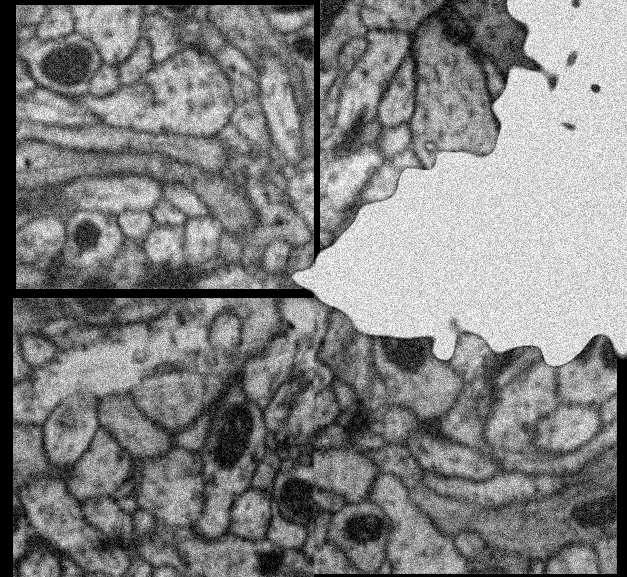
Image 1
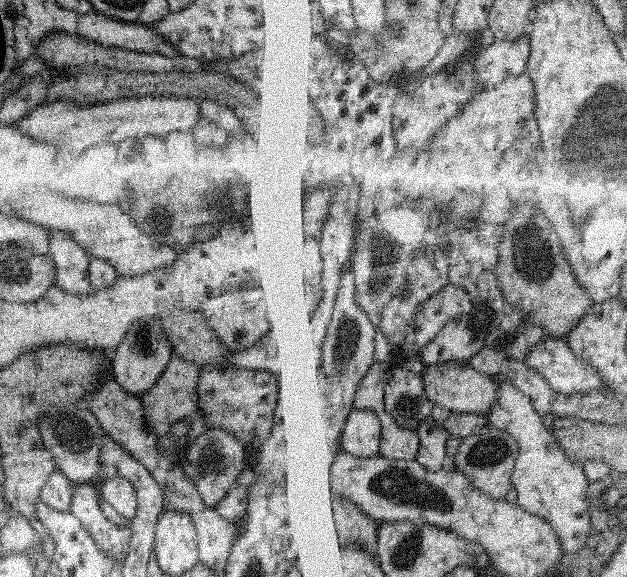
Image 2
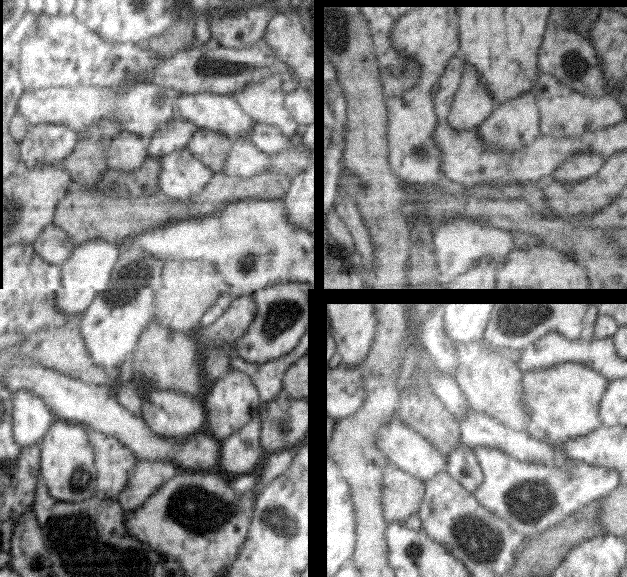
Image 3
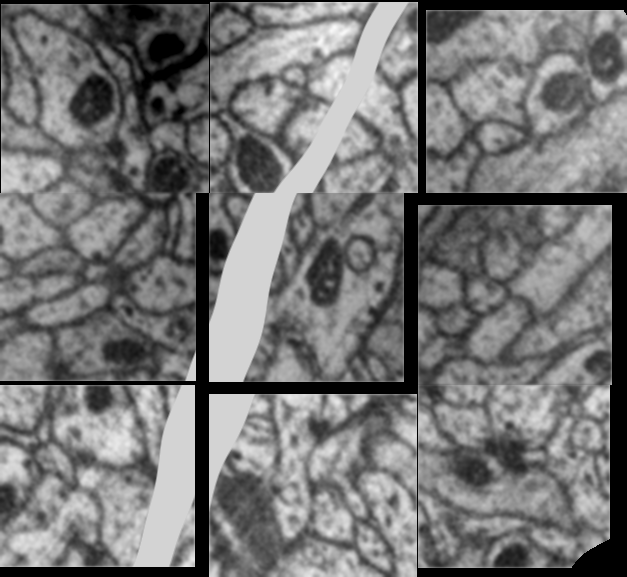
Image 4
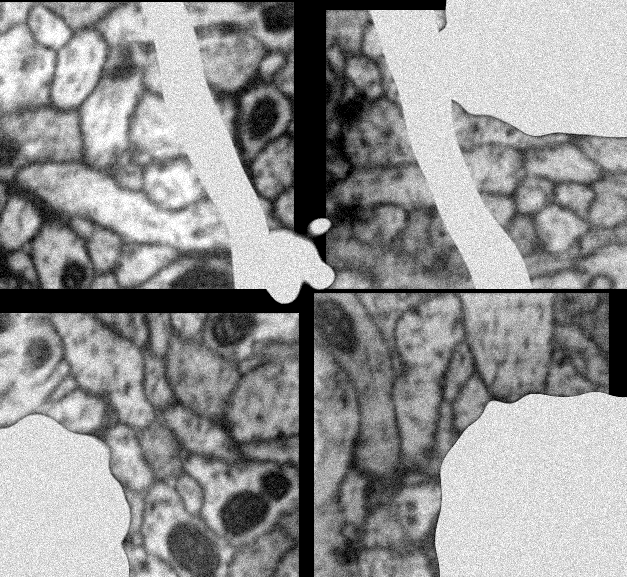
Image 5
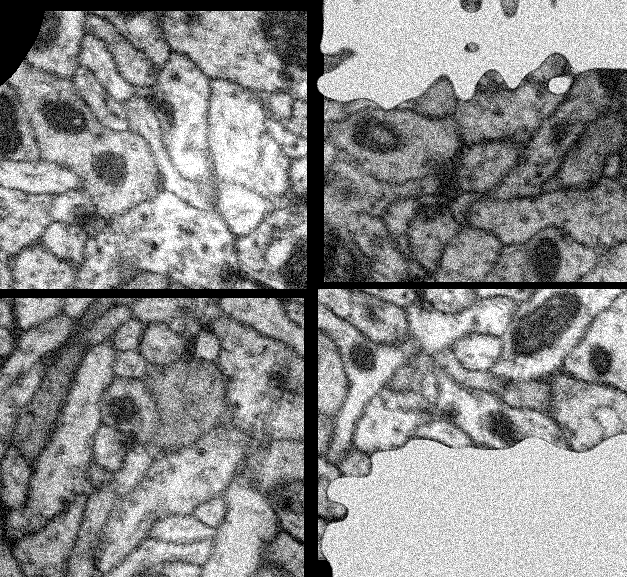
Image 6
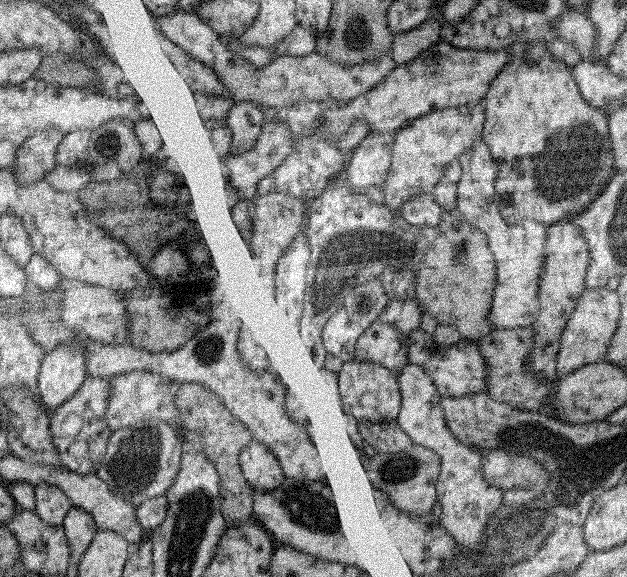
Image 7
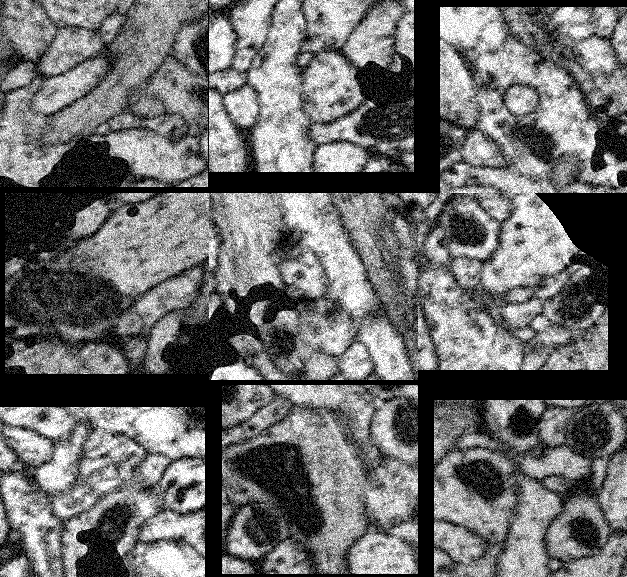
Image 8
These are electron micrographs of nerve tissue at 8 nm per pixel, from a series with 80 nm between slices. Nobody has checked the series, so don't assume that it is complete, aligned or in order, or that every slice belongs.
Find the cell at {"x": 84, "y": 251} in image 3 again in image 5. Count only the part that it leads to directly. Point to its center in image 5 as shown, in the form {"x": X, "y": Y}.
{"x": 80, "y": 67}

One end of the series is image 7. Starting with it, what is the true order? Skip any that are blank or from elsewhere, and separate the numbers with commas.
7, 6, 2, 1, 8, 4, 5, 3

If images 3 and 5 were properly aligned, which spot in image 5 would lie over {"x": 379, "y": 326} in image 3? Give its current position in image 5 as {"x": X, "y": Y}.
{"x": 104, "y": 343}

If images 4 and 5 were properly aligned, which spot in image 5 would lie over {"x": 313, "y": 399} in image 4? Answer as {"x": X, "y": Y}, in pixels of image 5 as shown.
{"x": 385, "y": 513}

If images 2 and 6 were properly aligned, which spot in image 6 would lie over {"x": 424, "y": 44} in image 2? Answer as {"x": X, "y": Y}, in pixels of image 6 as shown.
{"x": 136, "y": 152}

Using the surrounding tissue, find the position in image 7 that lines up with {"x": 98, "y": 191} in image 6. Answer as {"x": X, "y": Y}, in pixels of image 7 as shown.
{"x": 332, "y": 31}

